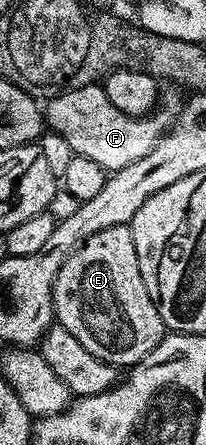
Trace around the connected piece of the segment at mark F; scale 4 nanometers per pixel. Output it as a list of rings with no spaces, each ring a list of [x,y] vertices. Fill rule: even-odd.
[[[76,84],[74,88],[56,92],[52,96],[56,97],[48,103],[47,109],[45,105],[46,128],[61,135],[61,139],[69,143],[76,157],[93,159],[108,171],[129,167],[129,163],[137,163],[137,159],[149,155],[149,151],[157,147],[157,143],[177,116],[174,108],[171,110],[163,109],[164,107],[156,108],[145,117],[125,115],[125,111],[117,111],[117,107],[113,107],[102,84]]]

